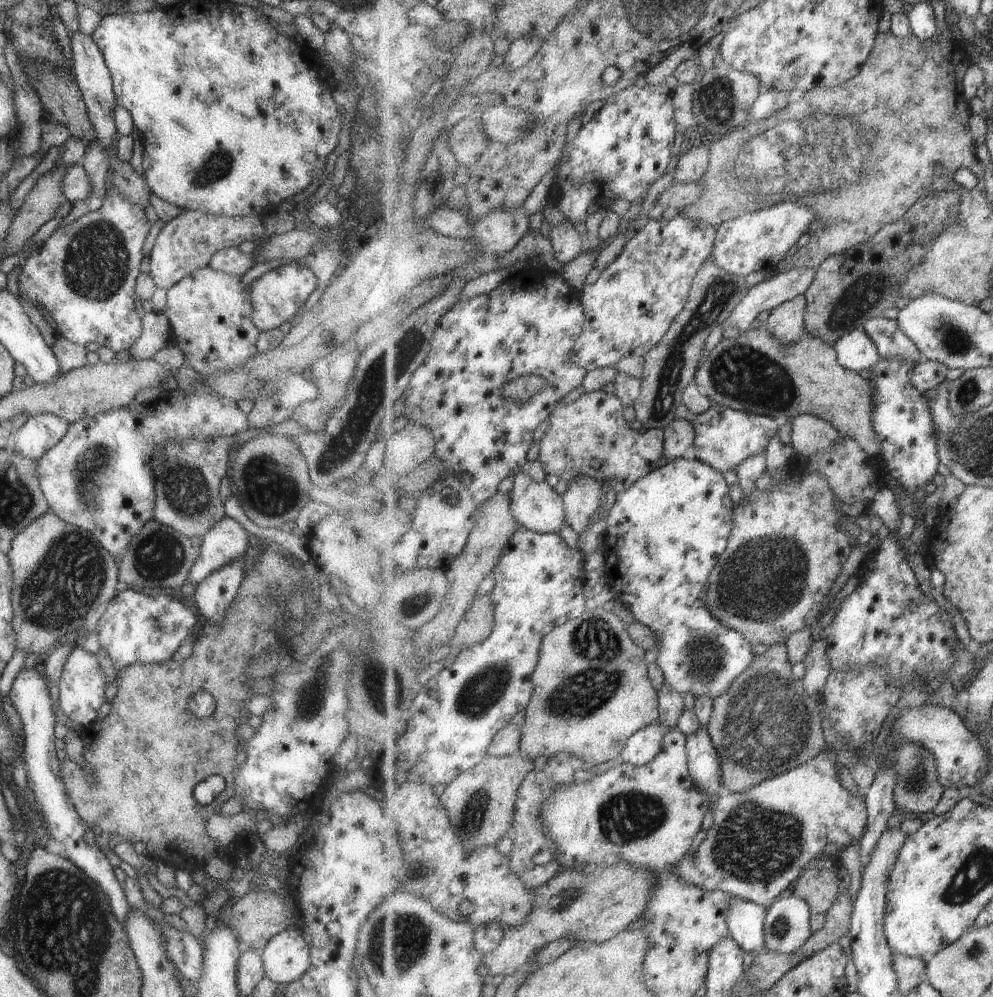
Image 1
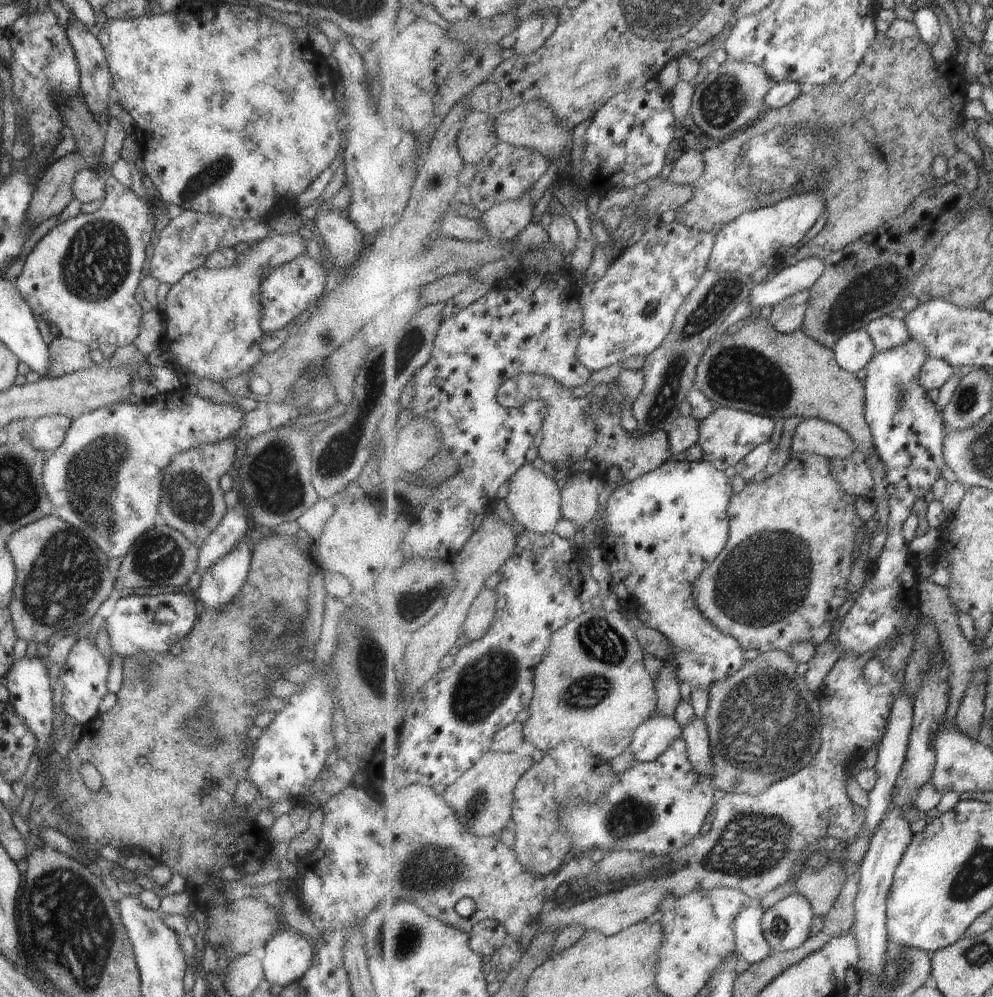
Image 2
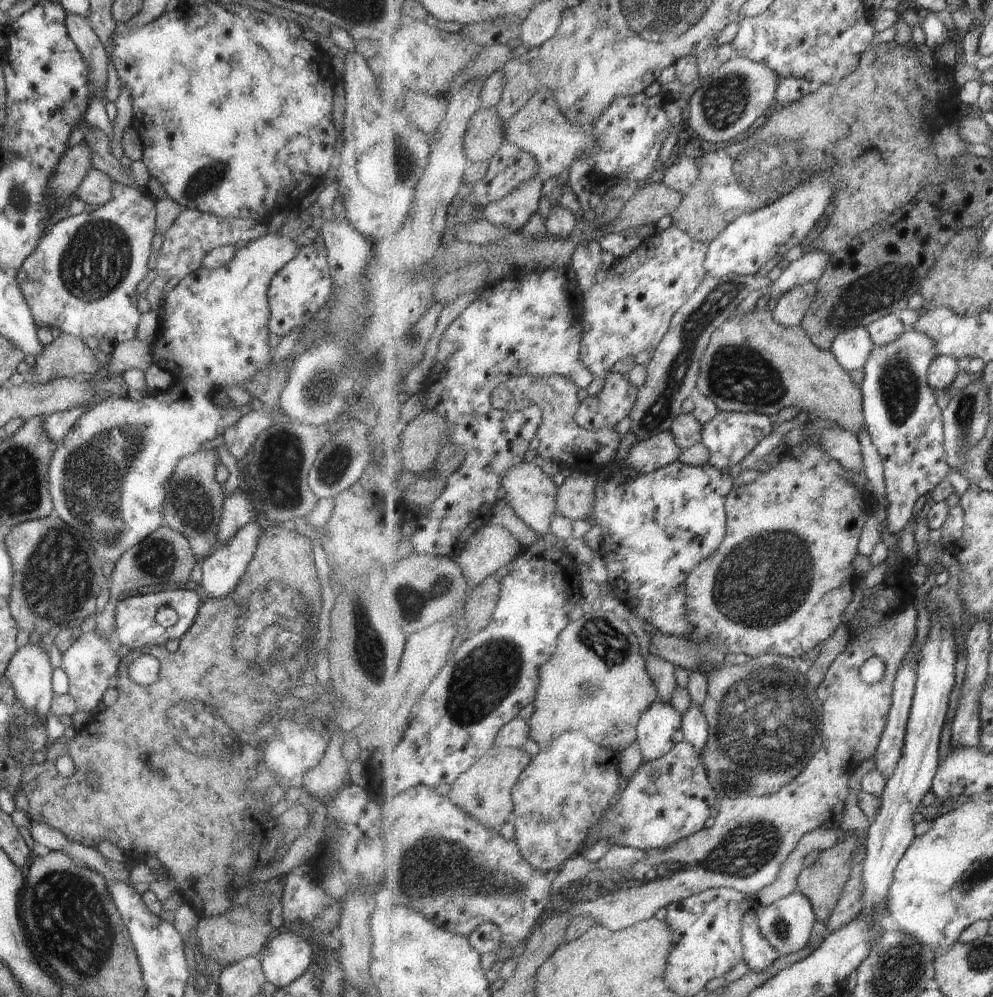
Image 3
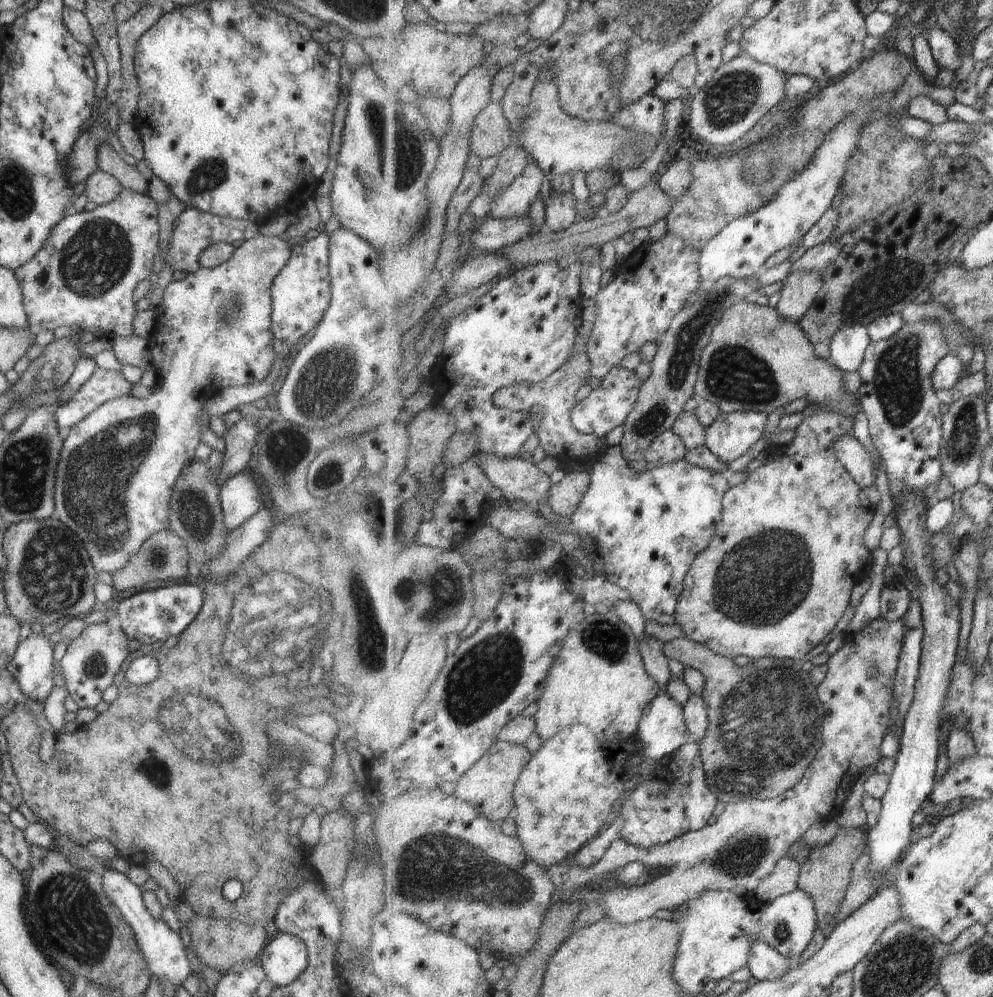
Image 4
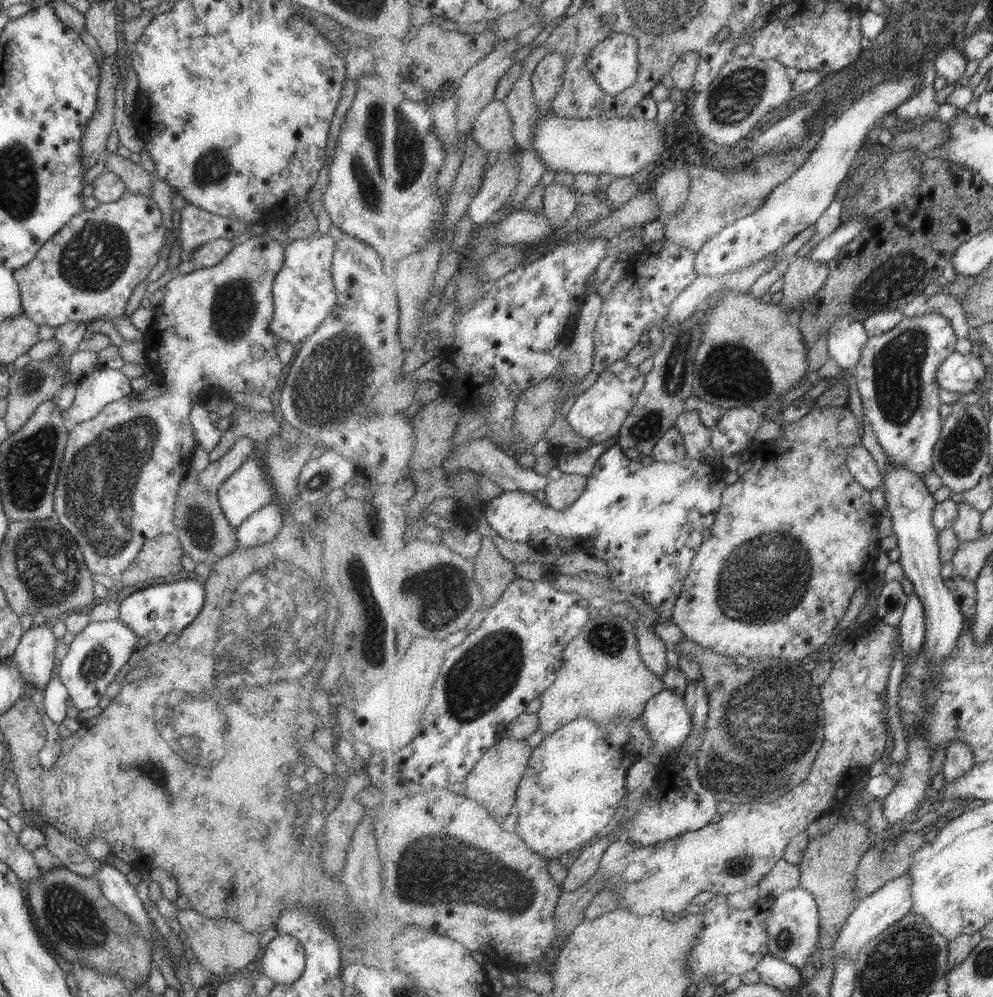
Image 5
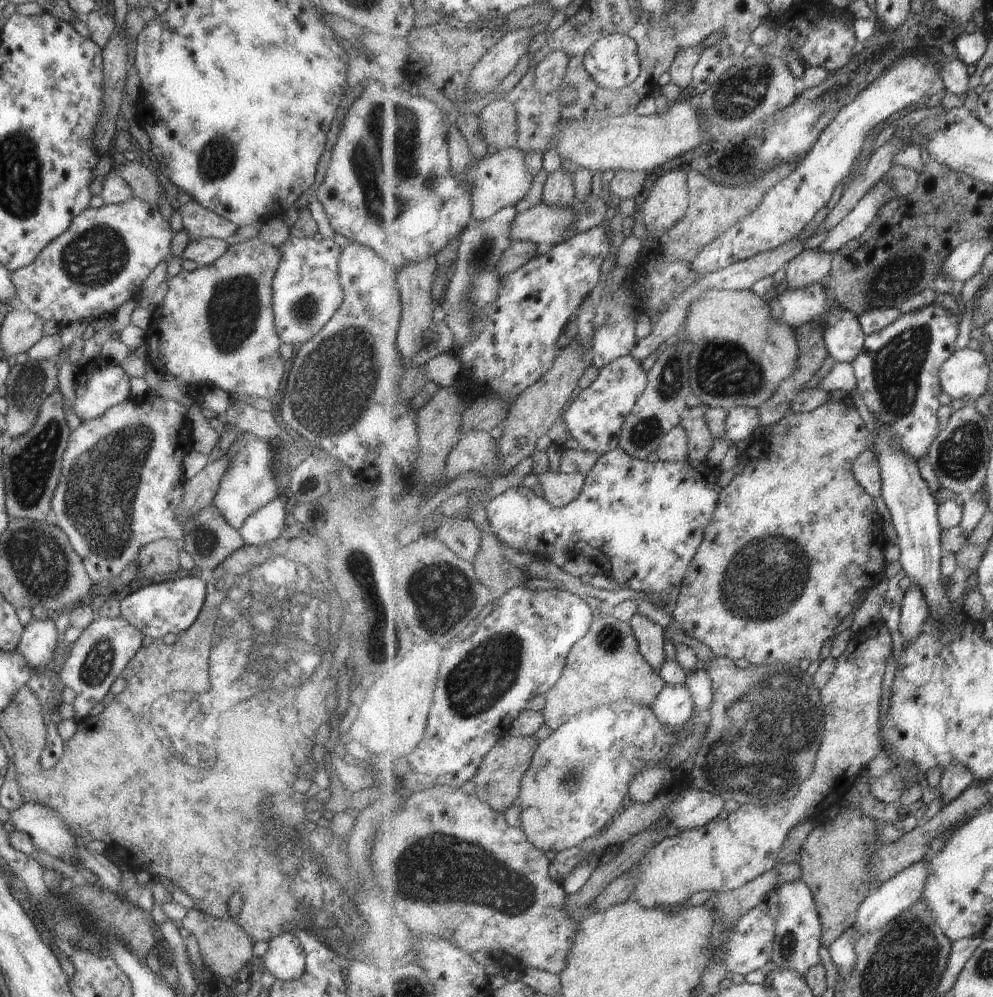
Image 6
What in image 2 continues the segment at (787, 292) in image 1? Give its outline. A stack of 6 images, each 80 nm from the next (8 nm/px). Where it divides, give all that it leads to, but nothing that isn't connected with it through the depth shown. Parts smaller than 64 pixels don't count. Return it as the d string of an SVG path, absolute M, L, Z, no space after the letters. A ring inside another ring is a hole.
M809 257L794 265L787 265L772 278L757 284L750 296L752 316L757 314L763 306L772 308L785 299L813 288L821 280L827 266L817 257Z

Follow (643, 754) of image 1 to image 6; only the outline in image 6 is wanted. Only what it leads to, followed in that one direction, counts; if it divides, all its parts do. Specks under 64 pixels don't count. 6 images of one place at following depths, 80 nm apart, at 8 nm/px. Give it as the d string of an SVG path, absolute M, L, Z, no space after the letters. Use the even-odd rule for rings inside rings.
M666 683L658 699L651 705L662 725L675 732L682 731L682 728L691 721L693 707L694 696L688 683Z

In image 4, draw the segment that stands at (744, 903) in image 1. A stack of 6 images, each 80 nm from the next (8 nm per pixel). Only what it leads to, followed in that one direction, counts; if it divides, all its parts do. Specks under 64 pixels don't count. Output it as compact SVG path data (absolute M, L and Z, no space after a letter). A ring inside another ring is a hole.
M756 938L748 968L757 981L774 981L783 978L793 968L792 959L783 956L761 938Z

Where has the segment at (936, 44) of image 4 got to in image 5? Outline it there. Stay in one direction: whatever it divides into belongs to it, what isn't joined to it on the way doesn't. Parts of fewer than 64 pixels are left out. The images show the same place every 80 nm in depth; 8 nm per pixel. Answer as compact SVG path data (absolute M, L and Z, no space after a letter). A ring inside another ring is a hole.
M948 46L946 49L939 51L933 63L938 76L948 80L949 85L957 88L965 84L965 79L968 76L968 60L954 46Z

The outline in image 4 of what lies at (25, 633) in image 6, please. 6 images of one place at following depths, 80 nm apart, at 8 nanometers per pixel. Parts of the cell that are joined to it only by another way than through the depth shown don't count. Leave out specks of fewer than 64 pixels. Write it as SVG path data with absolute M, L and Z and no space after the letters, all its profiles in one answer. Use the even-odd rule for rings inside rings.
M50 629L29 633L15 649L4 666L16 680L18 687L37 702L44 703L53 687L53 645L49 642Z

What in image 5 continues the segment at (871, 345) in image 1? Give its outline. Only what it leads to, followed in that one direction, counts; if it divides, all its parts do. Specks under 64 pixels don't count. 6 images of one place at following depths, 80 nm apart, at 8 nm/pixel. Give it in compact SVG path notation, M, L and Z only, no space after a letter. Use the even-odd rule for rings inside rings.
M843 317L830 330L830 355L843 370L854 371L862 359L869 339L870 336L862 322L851 317Z

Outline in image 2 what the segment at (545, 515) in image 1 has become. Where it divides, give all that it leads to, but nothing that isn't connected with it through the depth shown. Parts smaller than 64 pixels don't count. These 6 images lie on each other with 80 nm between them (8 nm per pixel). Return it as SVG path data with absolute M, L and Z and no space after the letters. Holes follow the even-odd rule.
M525 463L511 477L509 492L505 497L506 503L517 522L527 530L535 531L540 535L553 534L560 520L563 519L562 492L555 481L547 478L539 469L533 468L532 463Z

